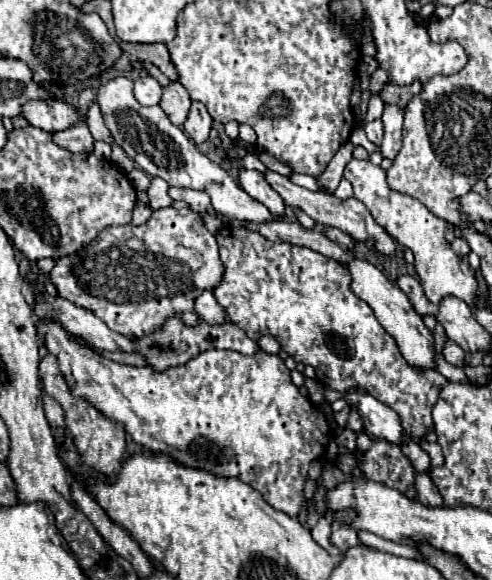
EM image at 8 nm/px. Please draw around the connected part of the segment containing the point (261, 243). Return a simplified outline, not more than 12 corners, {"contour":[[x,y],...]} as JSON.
{"contour":[[216,232],[212,294],[330,390],[420,440],[448,380],[408,366],[346,266]]}

